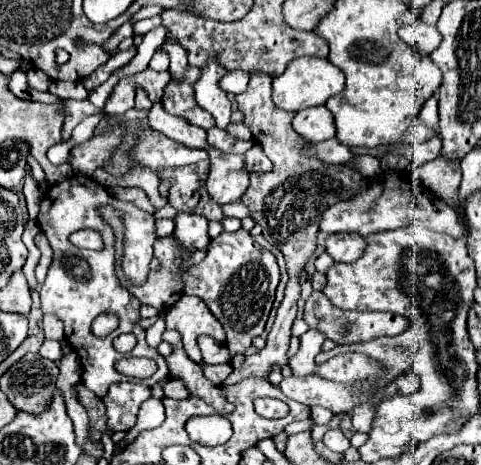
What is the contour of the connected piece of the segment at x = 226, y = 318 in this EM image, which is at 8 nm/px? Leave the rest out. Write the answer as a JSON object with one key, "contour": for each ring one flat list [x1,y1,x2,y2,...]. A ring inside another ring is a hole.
{"contour":[[248,230,232,234,222,232,208,244,206,258,192,266,184,276,184,294,200,296,216,320,226,330,226,344,230,356,242,354,252,346,252,338,260,336,268,320,274,292,280,282,280,270,272,252,262,248]]}

